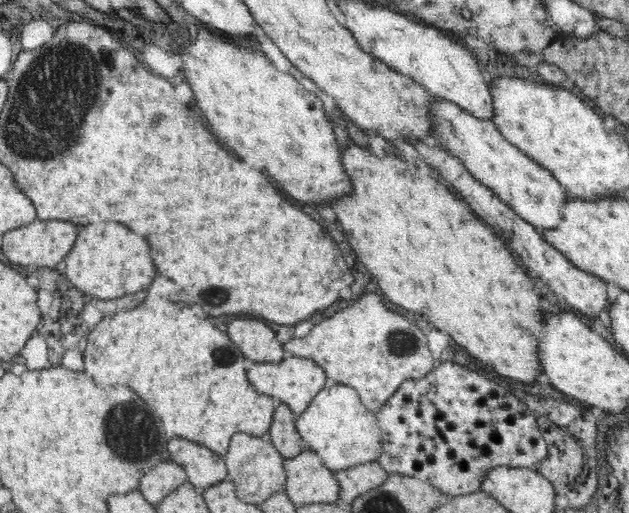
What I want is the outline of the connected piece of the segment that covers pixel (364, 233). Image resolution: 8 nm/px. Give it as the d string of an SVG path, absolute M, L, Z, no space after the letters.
M356 143L340 151L353 192L331 202L331 208L335 210L353 252L377 278L385 296L405 310L429 316L437 329L451 335L452 346L469 352L497 374L525 384L537 382L537 375L543 372L538 355L544 313L539 304L541 289L527 275L526 268L512 250L497 238L489 225L481 224L471 214L469 206L453 188L435 180L425 166L407 164L391 152L379 158Z

